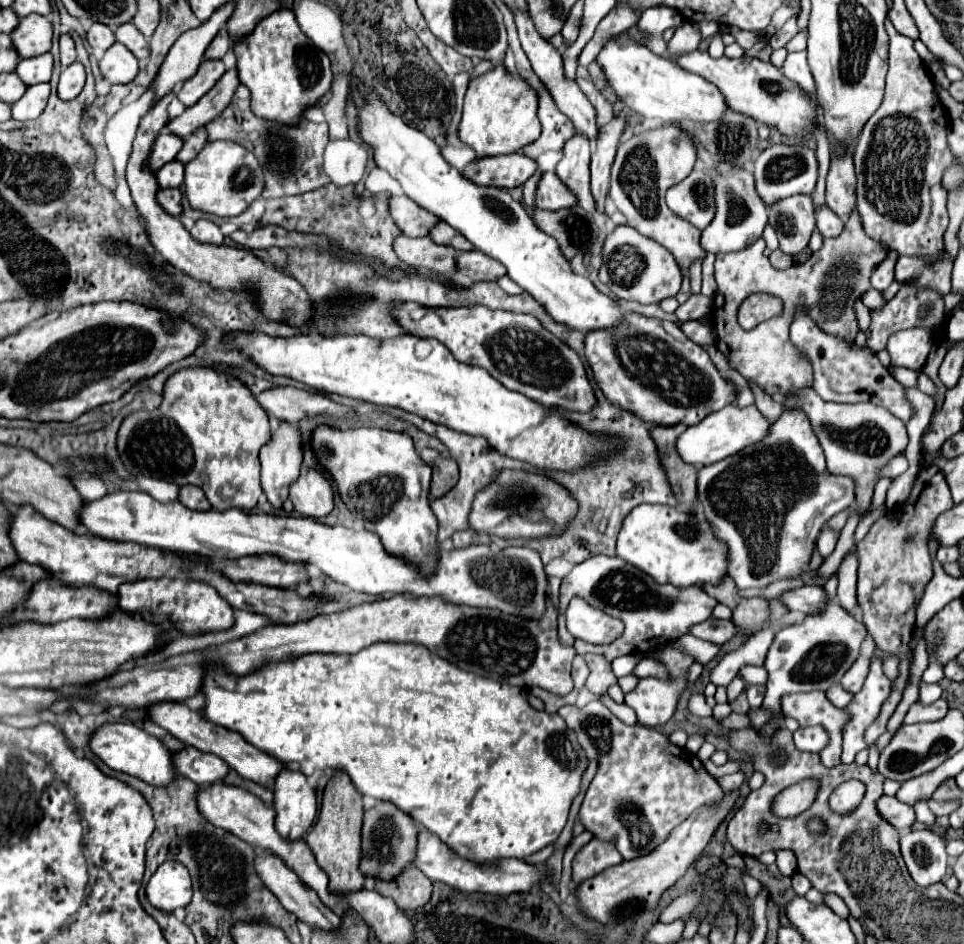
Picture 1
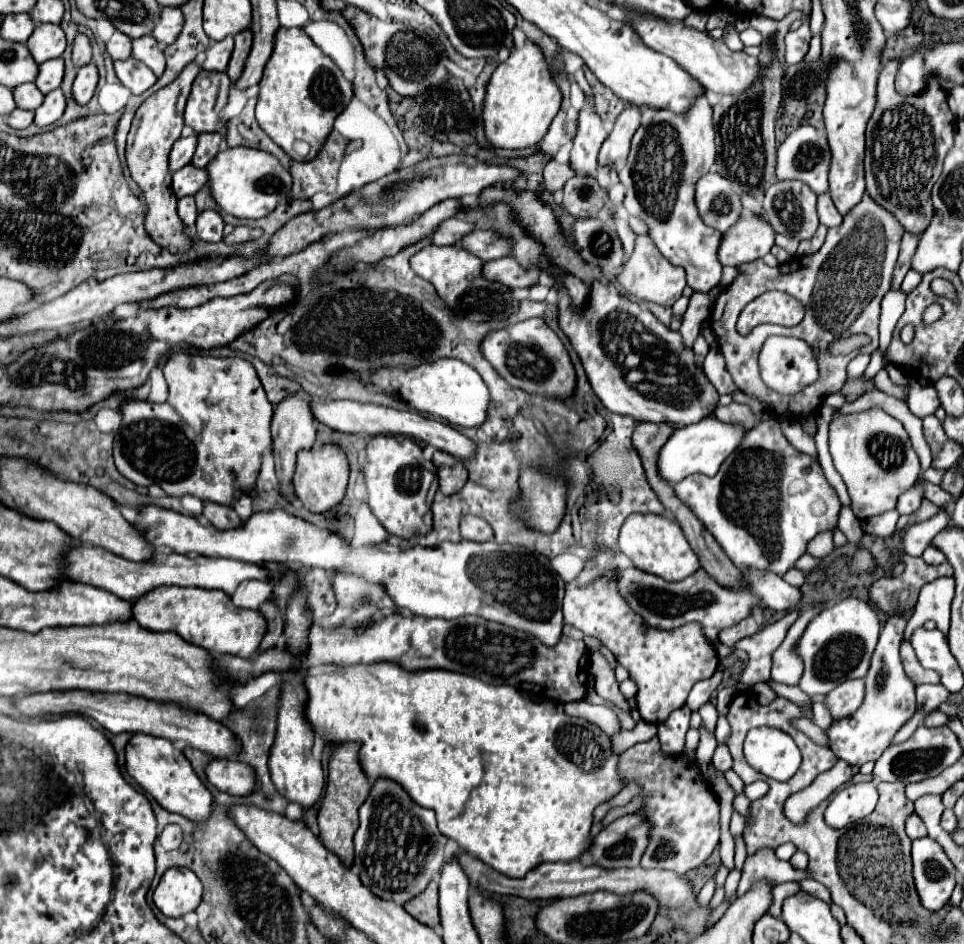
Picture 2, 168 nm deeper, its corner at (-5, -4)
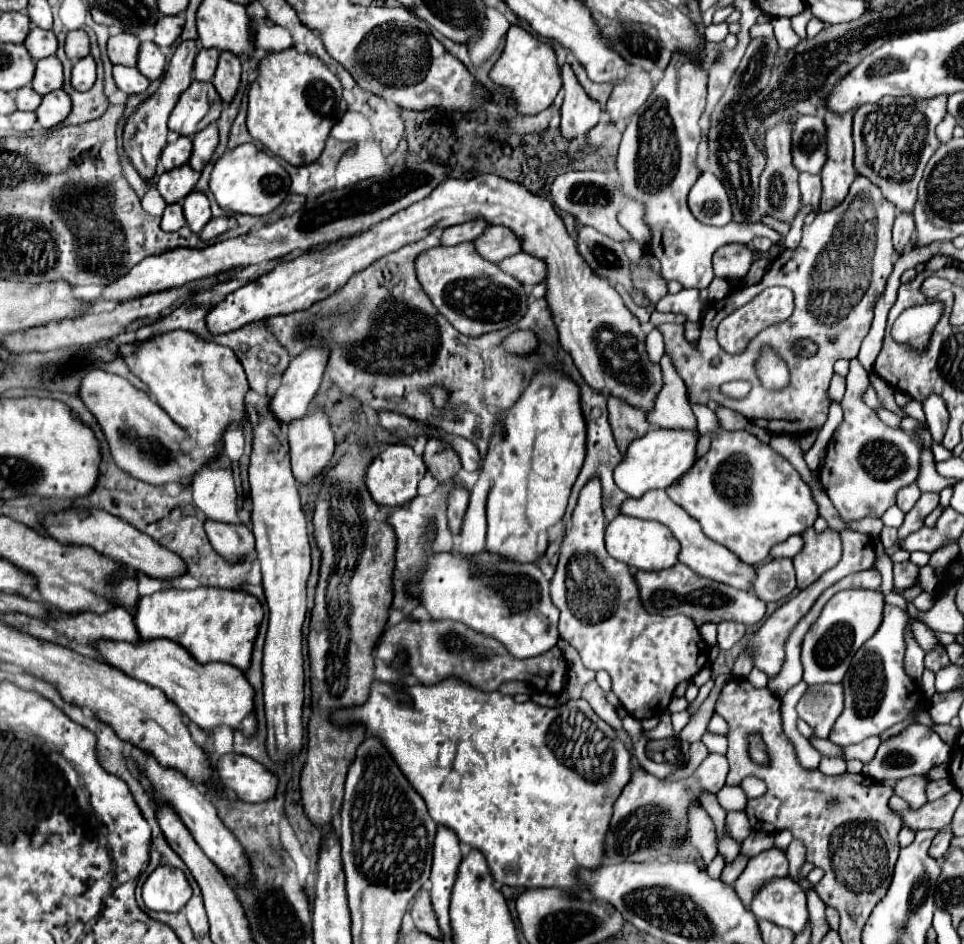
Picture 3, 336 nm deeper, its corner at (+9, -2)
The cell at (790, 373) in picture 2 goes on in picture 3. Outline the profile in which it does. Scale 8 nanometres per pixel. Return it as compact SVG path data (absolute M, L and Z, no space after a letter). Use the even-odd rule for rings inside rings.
M764 349L758 359L758 377L766 387L784 387L788 385L788 367L786 363L774 355L774 351Z

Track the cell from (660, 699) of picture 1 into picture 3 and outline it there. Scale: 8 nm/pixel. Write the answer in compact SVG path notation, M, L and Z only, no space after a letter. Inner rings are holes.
M592 477L580 491L572 523L560 547L556 573L550 581L550 597L560 609L560 637L580 653L586 669L608 671L616 697L636 719L662 715L676 685L692 679L708 663L710 647L700 637L696 623L686 615L664 617L648 613L640 601L634 571L608 555L604 547L602 487L598 477ZM594 613L610 615L598 623L590 623L590 615Z

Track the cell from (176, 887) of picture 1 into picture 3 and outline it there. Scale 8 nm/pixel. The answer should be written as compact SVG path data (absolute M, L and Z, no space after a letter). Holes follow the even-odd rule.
M164 865L156 867L142 887L142 899L152 911L178 913L192 897L192 887L184 871Z

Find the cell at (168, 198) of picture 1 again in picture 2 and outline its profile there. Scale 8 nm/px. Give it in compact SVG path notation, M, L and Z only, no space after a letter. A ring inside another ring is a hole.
M182 197L178 199L178 215L180 219L192 227L196 223L196 217L198 217L198 211L196 211L196 203L194 203L194 197Z

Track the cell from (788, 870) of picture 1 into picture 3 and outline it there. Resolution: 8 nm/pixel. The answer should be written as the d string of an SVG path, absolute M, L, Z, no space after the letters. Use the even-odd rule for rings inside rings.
M792 839L788 845L788 859L790 859L790 877L796 881L800 875L800 867L806 861L806 847L800 839Z

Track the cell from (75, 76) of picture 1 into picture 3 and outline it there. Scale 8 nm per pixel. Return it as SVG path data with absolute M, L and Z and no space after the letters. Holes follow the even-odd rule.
M92 55L80 59L72 69L72 85L78 91L88 91L96 81L96 61Z

